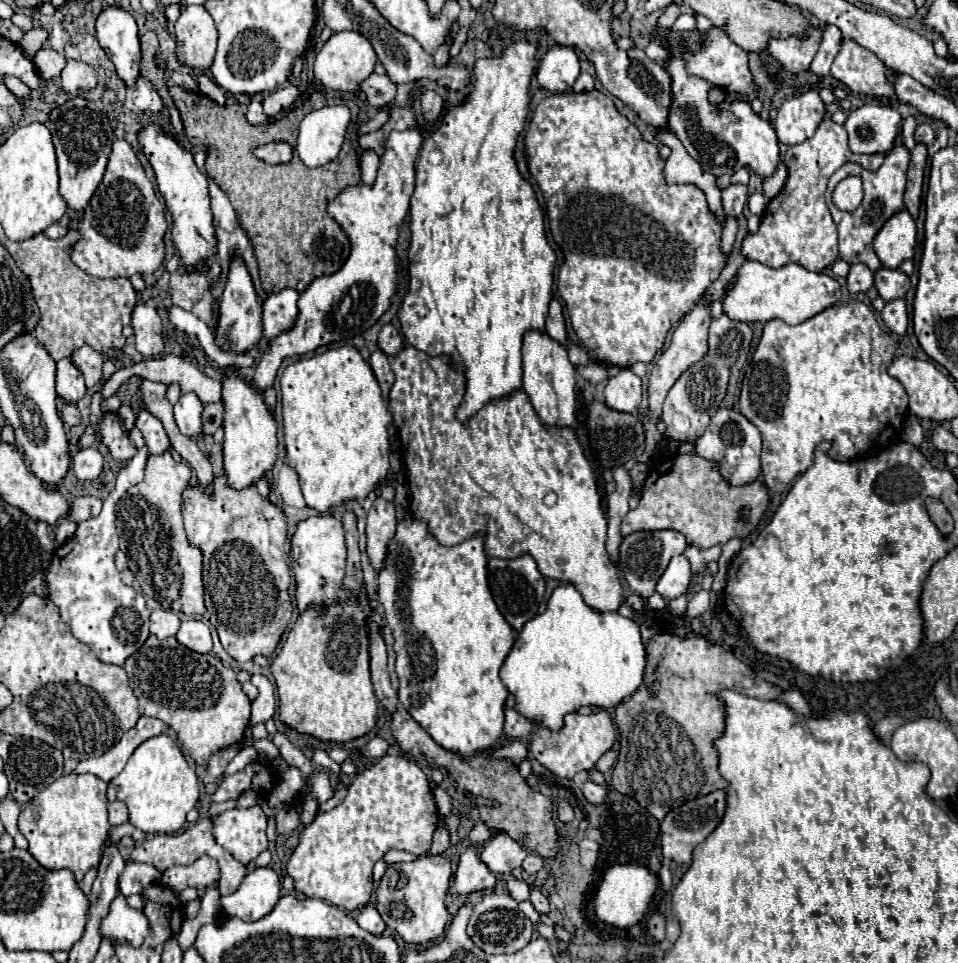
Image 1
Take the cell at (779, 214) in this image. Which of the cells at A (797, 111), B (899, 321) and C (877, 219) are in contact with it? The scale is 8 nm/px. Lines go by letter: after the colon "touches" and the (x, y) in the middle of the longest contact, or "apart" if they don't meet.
A: touches (809, 137)
B: apart
C: touches (826, 190)

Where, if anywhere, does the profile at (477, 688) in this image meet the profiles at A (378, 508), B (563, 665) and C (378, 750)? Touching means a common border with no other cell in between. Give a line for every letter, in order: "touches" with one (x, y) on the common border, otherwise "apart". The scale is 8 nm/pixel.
A: touches (386, 547)
B: touches (502, 664)
C: apart

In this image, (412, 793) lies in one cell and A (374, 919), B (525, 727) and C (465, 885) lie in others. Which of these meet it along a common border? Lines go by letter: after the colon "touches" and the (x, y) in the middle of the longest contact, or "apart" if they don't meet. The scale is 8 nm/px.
A: touches (362, 906)
B: apart
C: apart

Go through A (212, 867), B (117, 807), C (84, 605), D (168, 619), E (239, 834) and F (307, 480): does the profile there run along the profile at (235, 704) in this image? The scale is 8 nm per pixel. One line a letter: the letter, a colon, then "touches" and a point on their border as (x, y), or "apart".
A: apart
B: apart
C: touches (135, 651)
D: touches (161, 638)
E: apart
F: apart

